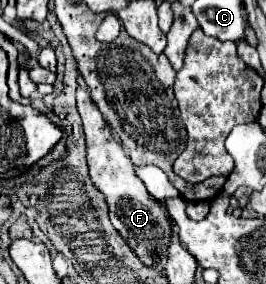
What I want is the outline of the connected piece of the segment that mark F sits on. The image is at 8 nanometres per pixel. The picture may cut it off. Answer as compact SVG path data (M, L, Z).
M83 86L77 88L77 108L83 120L85 138L87 138L89 176L91 176L91 182L99 188L99 192L105 196L105 202L109 208L109 220L113 228L121 234L121 238L127 242L127 246L137 254L137 258L145 266L165 268L165 248L169 248L169 232L173 228L165 202L155 200L147 192L145 184L135 176L135 166L131 158L123 152L123 146L115 140L99 108L93 104L89 92Z

